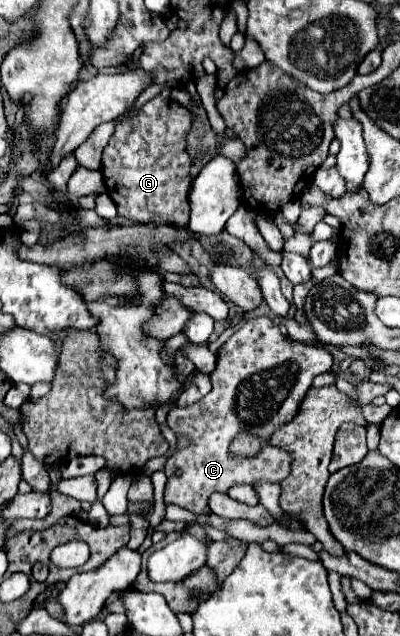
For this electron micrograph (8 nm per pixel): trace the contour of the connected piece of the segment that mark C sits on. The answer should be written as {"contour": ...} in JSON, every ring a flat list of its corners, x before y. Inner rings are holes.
{"contour":[[257,317,247,321,219,349,217,367,211,373,211,393,195,405,173,407,167,415,167,425,177,435,187,435,193,443,167,459,165,505,179,505,193,513,209,513,209,495,217,491,227,493,235,483,281,483,281,479,289,475,291,459,285,451,273,447,269,439,281,425,297,415,313,377,327,373,331,367,333,359,325,349,283,337,273,319],[243,419,255,419,257,431,251,435,261,439,261,449,253,459,233,459,229,453,231,441,245,427]]}

